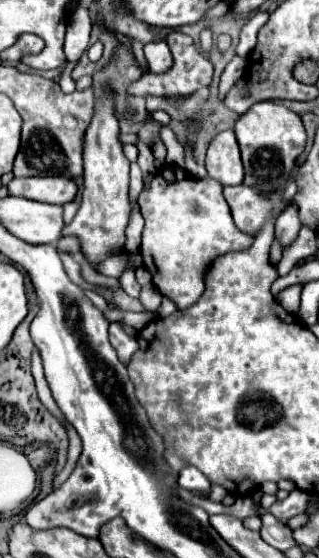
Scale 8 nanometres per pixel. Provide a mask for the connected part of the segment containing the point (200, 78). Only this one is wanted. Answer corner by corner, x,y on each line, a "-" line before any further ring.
172,31
168,37
166,37
166,43
172,51
172,57
174,57
174,65
166,71
166,73
146,73
142,79
138,79
136,83
130,85
128,93
130,95
142,95
142,97
148,97
148,95
160,95
160,97
182,97
182,95
192,95
194,91
198,91
200,87
208,87
210,81
212,81
212,63
208,61
208,57
204,57
198,47
194,45
192,37
190,35
184,35
180,31

